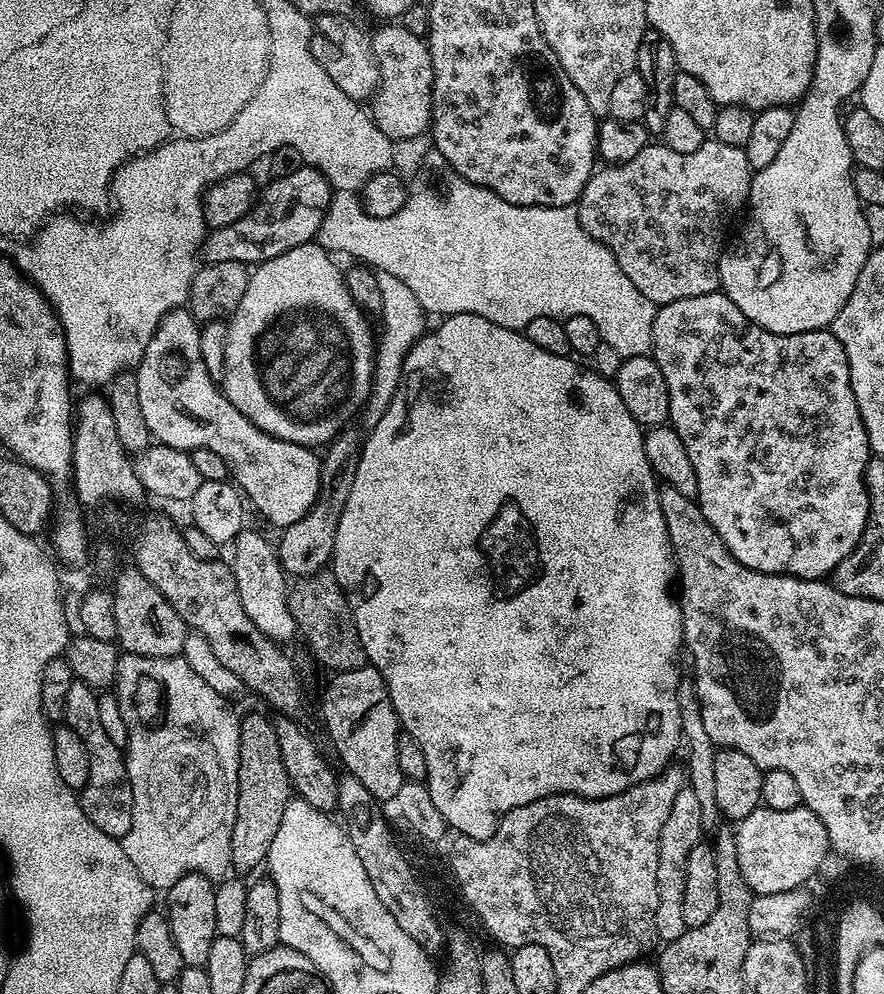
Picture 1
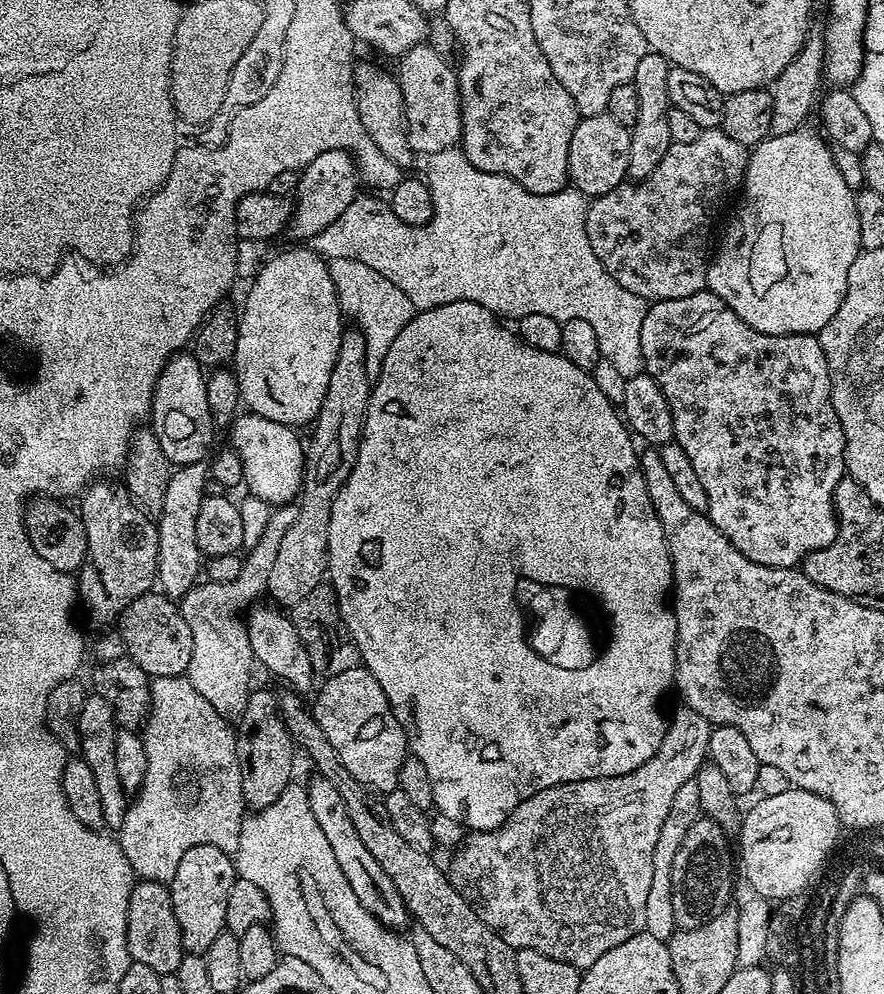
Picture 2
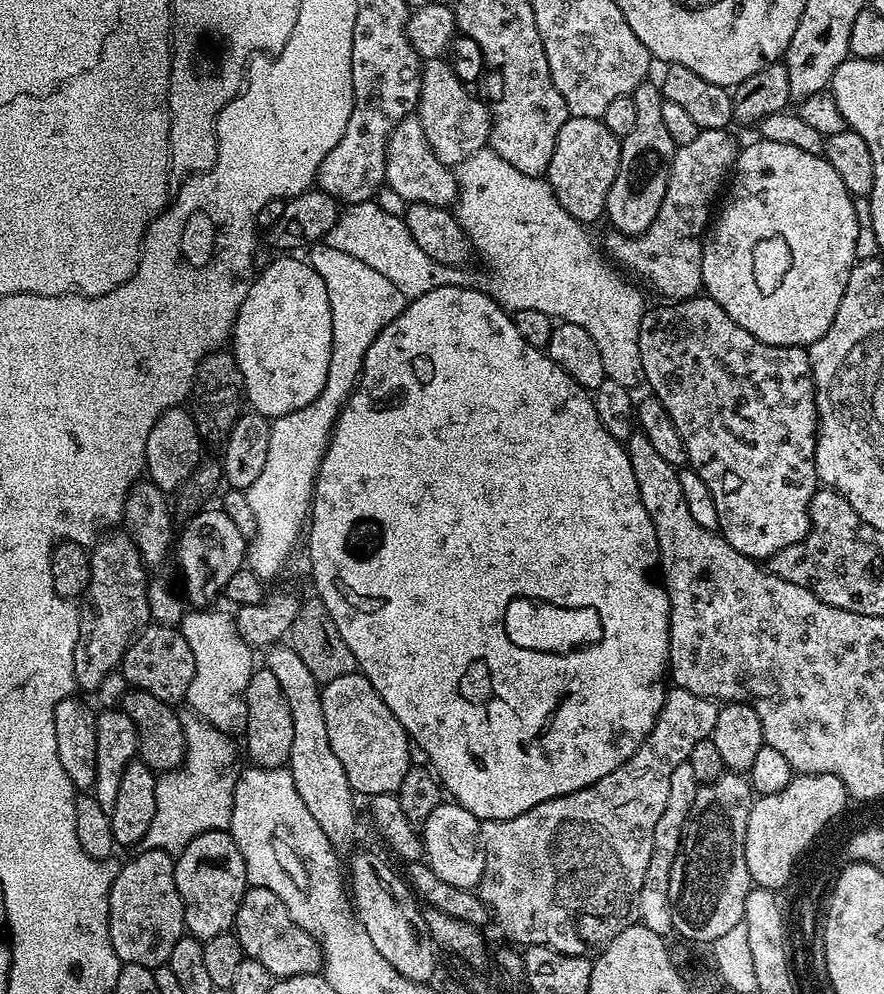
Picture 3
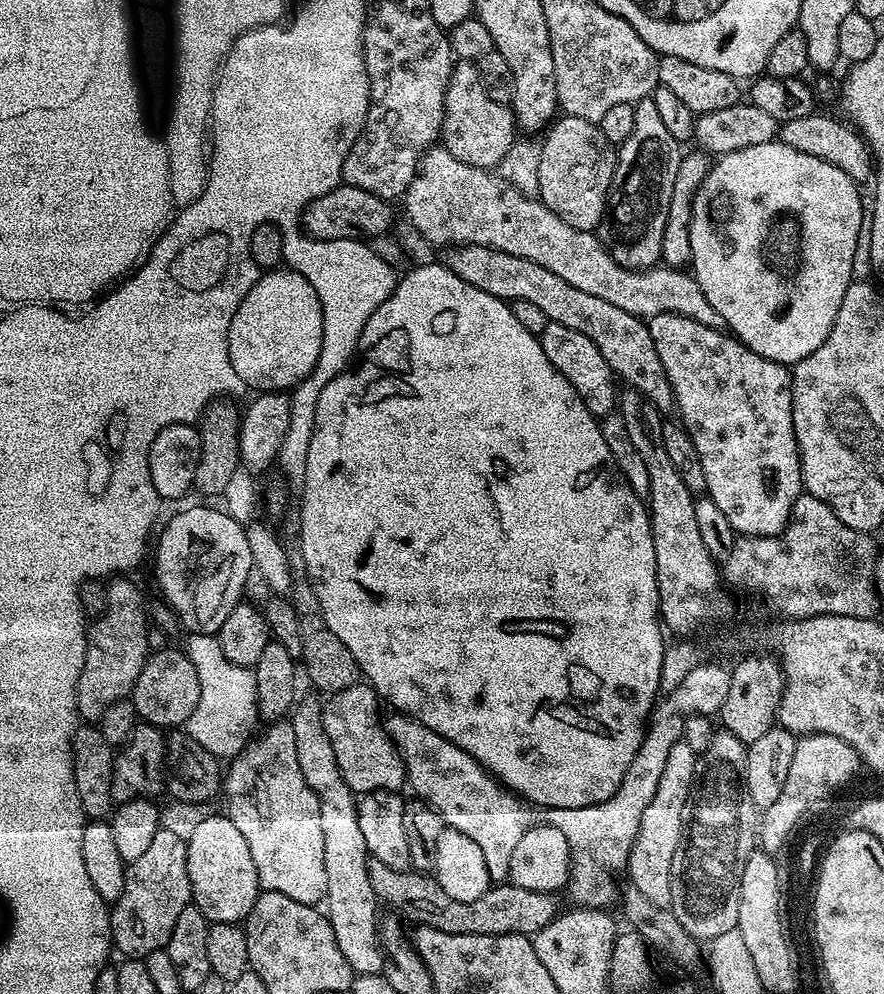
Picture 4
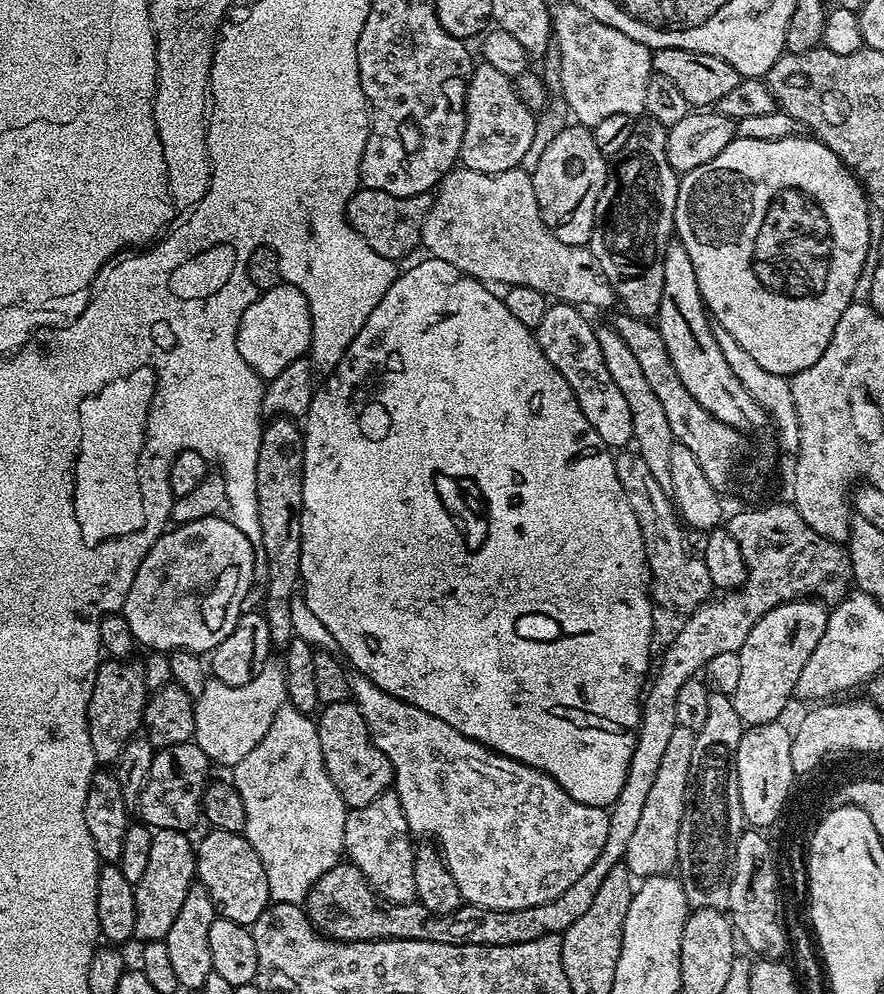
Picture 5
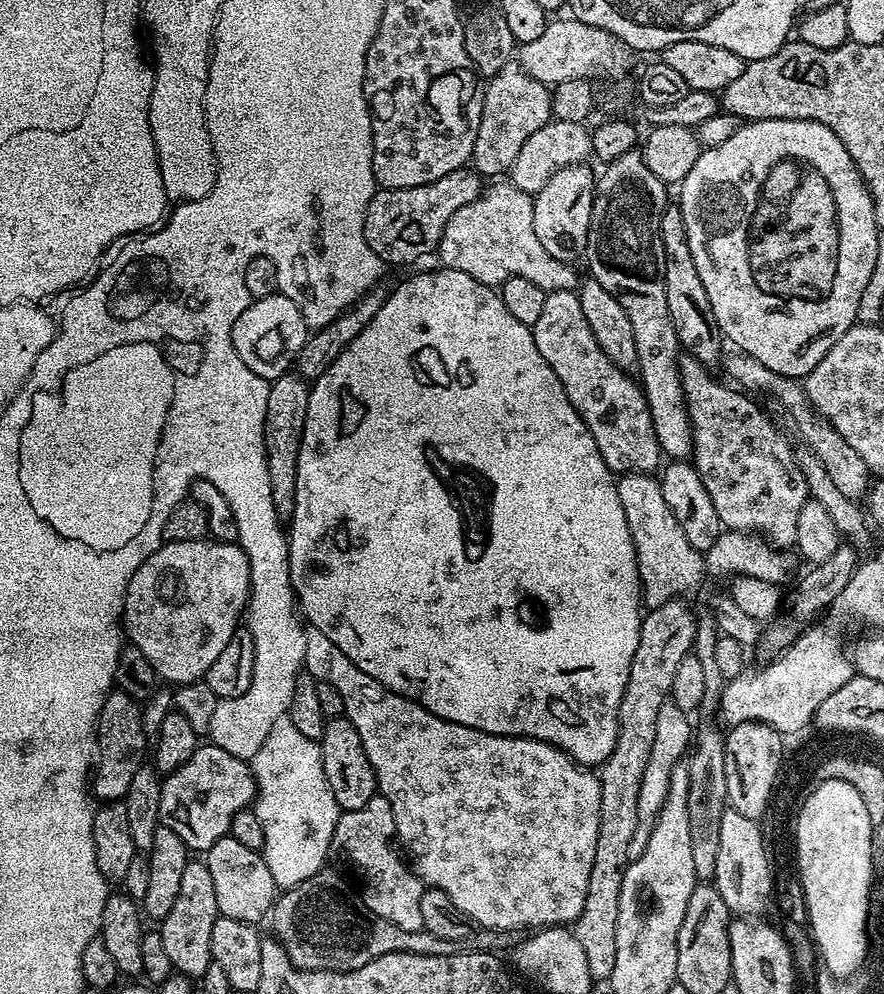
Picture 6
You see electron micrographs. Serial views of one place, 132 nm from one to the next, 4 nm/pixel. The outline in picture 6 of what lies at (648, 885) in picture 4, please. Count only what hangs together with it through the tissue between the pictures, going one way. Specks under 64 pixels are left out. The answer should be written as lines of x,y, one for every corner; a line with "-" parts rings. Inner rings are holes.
665,702
658,710
658,731
654,733
654,747
650,749
650,762
646,762
646,774
642,777
642,790
638,790
638,826
634,826
634,838
628,851
629,861
636,860
650,842
658,814
666,802
670,790
670,774
681,763
684,751
689,751
694,740
694,728
689,713
682,711
677,704

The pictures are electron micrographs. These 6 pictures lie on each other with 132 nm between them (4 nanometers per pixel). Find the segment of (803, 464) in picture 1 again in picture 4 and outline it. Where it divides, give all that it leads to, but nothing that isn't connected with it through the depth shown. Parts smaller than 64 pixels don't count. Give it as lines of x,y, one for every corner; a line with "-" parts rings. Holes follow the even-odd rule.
663,312
647,321
650,338
654,338
654,350
658,350
658,358
662,358
662,370
666,370
666,378
672,387
676,399
675,411
680,412
679,423
690,434
694,442
694,450
698,450
698,458
702,458
702,474
706,474
706,494
726,514
726,522
736,533
742,536
778,536
783,533
788,519
792,517
794,502
802,494
804,479
800,469
800,447
794,434
794,414
792,413
792,374
785,365
774,362
770,358
762,358
762,354
754,354
746,345
740,343
735,336
719,328
702,326
702,322
694,322
694,318
679,316
676,312

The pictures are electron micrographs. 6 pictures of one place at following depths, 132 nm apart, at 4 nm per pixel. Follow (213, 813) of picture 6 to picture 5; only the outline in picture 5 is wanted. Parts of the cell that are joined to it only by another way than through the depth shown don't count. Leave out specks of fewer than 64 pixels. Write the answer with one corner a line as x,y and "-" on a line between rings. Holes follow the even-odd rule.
194,742
179,744
173,748
162,748
155,753
153,766
150,767
149,777
142,786
138,799
140,806
139,819
149,828
165,828
178,830
182,833
189,831
188,827
202,816
204,789
210,783
210,761
206,754

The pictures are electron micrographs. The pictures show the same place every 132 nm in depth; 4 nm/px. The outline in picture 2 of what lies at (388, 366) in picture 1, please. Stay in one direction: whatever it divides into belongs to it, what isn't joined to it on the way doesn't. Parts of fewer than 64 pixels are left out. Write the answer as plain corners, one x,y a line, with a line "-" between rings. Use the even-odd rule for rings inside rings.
328,260
327,266
341,313
347,319
348,316
352,319
351,323
359,328
366,342
366,374
374,378
382,370
390,342
394,342
402,326
412,320
414,309
410,298
406,298
406,294
402,294
402,290
398,290
398,286
390,282
390,278
382,278
378,270
370,270
370,266
357,260

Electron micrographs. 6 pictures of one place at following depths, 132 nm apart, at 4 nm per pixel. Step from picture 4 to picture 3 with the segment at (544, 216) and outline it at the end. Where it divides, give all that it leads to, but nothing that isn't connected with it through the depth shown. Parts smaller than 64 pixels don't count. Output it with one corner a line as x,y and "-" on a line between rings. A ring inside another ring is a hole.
415,115
398,122
395,130
390,134
384,178
387,191
390,190
394,195
401,196
408,204
430,203
448,206
456,198
455,171
436,157
430,142
426,140
422,122

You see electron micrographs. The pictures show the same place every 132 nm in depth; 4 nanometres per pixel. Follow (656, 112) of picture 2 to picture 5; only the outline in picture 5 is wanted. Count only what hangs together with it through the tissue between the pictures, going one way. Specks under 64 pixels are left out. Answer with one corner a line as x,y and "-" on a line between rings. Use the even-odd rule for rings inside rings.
640,118
636,120
634,126
634,134
630,134
626,146
622,146
622,150
618,150
618,154
611,161
610,171
608,173
608,181
606,186
602,186
602,194
598,194
598,206
594,206
594,226
592,233
587,242
587,247
594,254
594,258
598,262
598,266
602,270
602,274
610,282
612,289
616,291
616,299
619,307
627,315
637,316
639,320
651,321
656,315
658,306
662,302
662,282
664,281
664,255
666,254
666,246
668,241
673,239
674,229
676,226
676,199
678,198
678,186
680,185
680,176
670,166
670,162
666,158
666,138
668,137
668,129
663,128
657,120
651,118

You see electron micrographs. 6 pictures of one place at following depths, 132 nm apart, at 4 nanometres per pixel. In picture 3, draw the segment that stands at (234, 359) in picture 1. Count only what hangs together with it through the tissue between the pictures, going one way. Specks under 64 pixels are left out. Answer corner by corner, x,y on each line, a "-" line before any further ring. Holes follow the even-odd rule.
280,254
277,260
270,261
261,272
259,269
230,333
230,351
244,379
247,403
251,411
269,418
310,406
310,402
322,394
322,386
326,386
326,370
330,370
332,323
330,298
326,298
326,282
322,282
318,270
314,270
307,259
295,260
292,256
295,255

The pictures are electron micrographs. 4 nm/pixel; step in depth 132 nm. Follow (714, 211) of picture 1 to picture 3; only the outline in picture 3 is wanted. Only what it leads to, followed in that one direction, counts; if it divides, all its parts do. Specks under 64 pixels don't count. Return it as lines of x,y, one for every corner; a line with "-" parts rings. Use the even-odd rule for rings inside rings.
706,128
700,131
698,138
694,138
694,142
679,145
672,159
670,182
658,218
650,222
641,236
623,236
621,232
612,230
604,240
605,250
622,267
653,284
664,295
661,297
669,301
689,300
704,287
702,254
706,229
738,155
738,143
730,133
722,128

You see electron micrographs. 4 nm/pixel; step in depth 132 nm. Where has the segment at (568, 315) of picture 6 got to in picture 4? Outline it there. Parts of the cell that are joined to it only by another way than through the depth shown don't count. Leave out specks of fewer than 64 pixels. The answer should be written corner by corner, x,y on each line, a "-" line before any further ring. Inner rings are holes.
549,322
540,335
540,345
546,358
554,362
554,370
558,370
558,374
562,374
562,378
566,378
574,390
578,390
584,405
591,410
593,416
603,418
617,407
618,381
612,375
606,358
602,358
598,351
598,346
594,346
586,334
578,334
578,330
570,330
570,326
558,326

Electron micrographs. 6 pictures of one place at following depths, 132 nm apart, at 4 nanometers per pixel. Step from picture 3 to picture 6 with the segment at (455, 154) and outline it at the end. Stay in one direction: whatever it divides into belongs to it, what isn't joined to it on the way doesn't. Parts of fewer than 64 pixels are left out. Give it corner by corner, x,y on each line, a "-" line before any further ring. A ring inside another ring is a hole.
509,62
483,85
482,95
482,118
478,122
478,138
474,138
470,164
481,177
500,178
511,169
514,158
518,158
522,142
553,119
552,94
549,85
530,78
519,63

